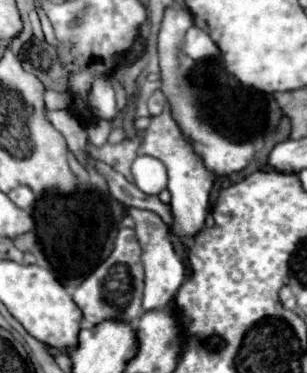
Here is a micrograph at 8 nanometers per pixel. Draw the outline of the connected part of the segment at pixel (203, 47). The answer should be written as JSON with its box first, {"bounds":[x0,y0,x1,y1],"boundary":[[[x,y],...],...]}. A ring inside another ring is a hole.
{"bounds":[184,25,218,59],"boundary":[[[192,25],[184,37],[184,53],[190,55],[192,59],[206,59],[218,55],[218,47],[208,33]]]}

